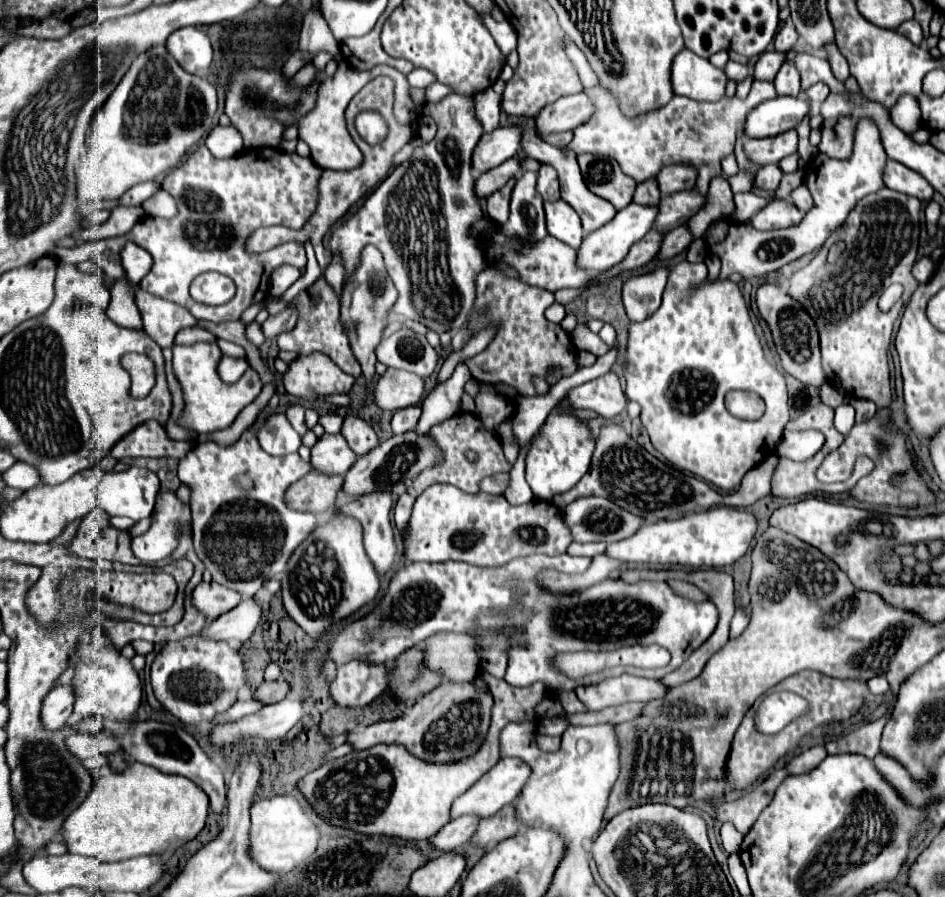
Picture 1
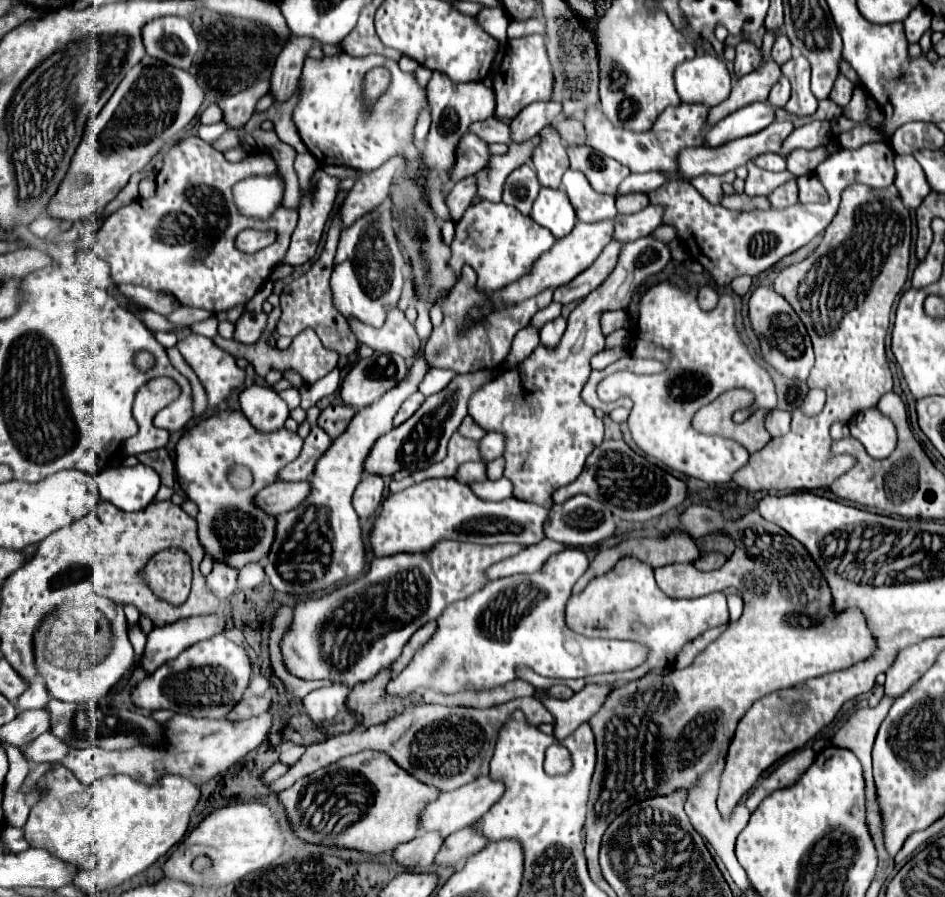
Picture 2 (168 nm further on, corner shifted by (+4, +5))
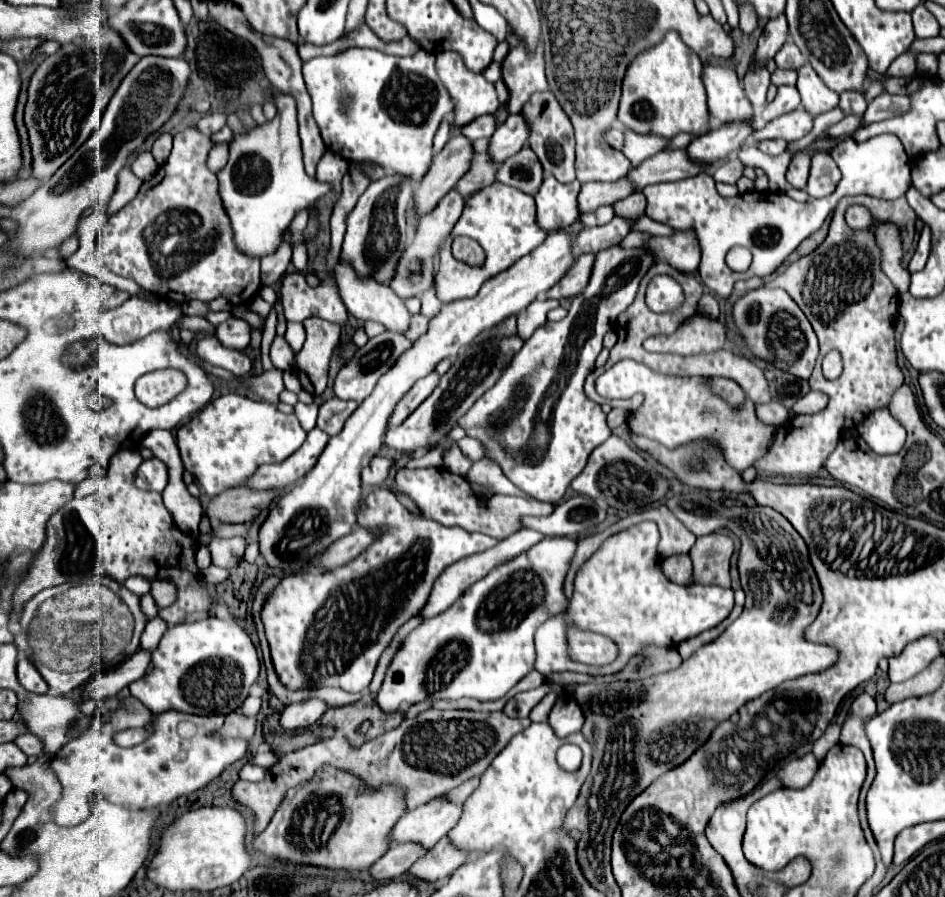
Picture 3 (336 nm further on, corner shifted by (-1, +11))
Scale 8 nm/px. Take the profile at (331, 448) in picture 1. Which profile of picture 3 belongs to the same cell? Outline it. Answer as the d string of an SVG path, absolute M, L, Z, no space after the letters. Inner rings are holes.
M314 427L312 431L308 431L304 445L292 457L276 465L262 465L258 473L252 475L252 481L248 481L248 485L252 485L252 489L284 489L284 485L292 485L292 481L302 479L316 465L326 443L328 435L322 429Z

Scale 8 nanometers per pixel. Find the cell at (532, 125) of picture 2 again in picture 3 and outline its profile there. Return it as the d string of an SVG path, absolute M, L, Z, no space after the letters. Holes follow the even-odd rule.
M522 113L508 115L508 119L490 137L490 149L488 149L490 155L496 161L506 161L528 143L528 133L530 133L530 123Z

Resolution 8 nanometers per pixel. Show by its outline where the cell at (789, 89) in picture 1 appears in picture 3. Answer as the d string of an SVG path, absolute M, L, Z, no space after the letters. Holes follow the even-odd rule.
M782 85L782 87L778 87L776 99L770 105L766 105L766 109L762 111L762 119L770 121L770 119L774 119L778 115L784 115L784 113L790 113L798 107L800 107L798 89L794 85Z

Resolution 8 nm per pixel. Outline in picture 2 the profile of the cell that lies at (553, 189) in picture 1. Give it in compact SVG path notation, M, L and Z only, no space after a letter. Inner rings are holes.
M545 127L541 133L541 143L533 149L531 161L535 165L539 183L543 187L557 189L561 185L563 173L569 169L569 157L567 157L567 145L563 143L557 129Z

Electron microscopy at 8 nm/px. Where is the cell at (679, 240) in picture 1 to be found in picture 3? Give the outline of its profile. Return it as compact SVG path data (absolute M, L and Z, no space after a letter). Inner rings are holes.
M614 245L606 251L600 251L596 255L596 265L588 289L572 299L568 315L558 323L548 321L536 329L534 337L530 337L520 353L516 353L512 365L508 365L500 381L496 381L496 385L488 389L488 393L484 393L484 397L480 397L480 401L476 401L476 405L472 405L472 409L458 421L458 425L466 429L468 437L482 441L488 451L486 457L498 461L504 475L530 497L556 505L556 501L564 497L570 481L578 477L586 467L586 461L594 447L612 435L606 413L598 403L590 401L584 395L584 381L594 369L596 357L602 351L602 339L606 331L612 327L616 317L634 301L638 283L652 265L656 265L656 257L644 247L626 249L622 245Z

